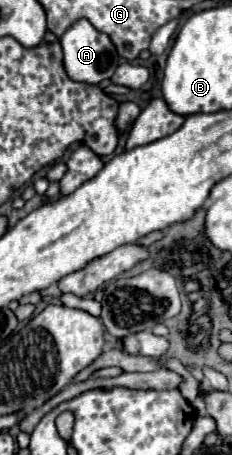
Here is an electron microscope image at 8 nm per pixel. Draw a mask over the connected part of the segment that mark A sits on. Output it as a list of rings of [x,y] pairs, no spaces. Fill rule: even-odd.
[[[78,20],[74,26],[70,26],[64,36],[60,36],[60,44],[64,50],[64,68],[66,74],[76,82],[86,84],[100,84],[104,80],[110,80],[118,66],[118,54],[110,38],[102,32],[98,32],[88,20]]]

